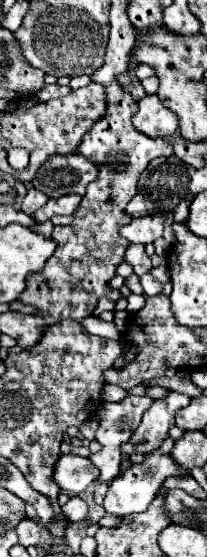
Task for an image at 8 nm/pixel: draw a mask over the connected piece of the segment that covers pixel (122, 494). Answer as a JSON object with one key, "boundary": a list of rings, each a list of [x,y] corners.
{"boundary":[[[151,451],[145,455],[145,461],[139,465],[133,465],[129,469],[125,469],[111,485],[109,491],[105,495],[105,511],[111,515],[133,515],[133,513],[141,513],[149,507],[149,503],[155,499],[159,487],[163,485],[163,481],[171,475],[183,475],[185,471],[181,471],[181,467],[171,459],[171,455],[163,455],[161,451]]]}

